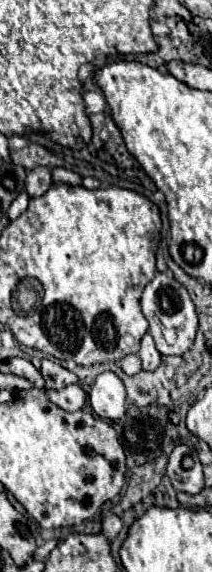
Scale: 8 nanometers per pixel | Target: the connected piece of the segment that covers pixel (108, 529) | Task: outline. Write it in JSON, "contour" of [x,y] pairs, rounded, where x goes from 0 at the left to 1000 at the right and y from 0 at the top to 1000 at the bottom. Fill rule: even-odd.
{"contour":[[[505,900],[495,904],[495,911],[486,911],[486,932],[514,939],[514,942],[533,942],[561,928],[571,928],[571,921],[580,921],[580,907],[571,907],[571,900]]]}

